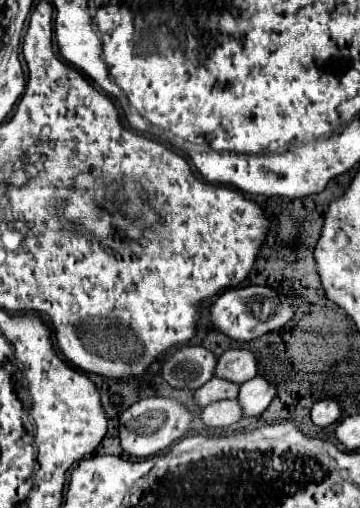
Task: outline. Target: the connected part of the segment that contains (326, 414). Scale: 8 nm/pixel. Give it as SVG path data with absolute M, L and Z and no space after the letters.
M327 397L327 399L319 399L313 403L311 407L311 419L315 425L319 427L329 427L331 423L335 423L339 417L343 415L343 409L341 409L341 403L333 397Z

